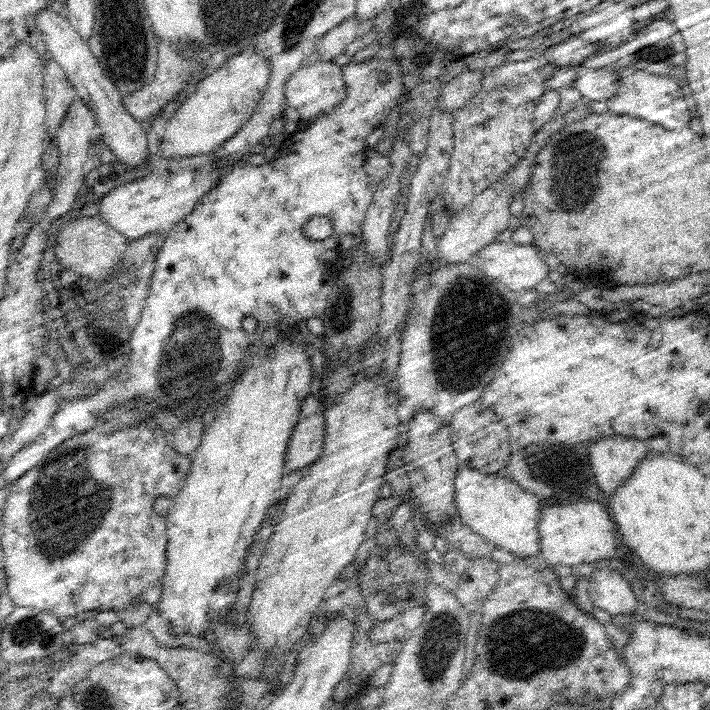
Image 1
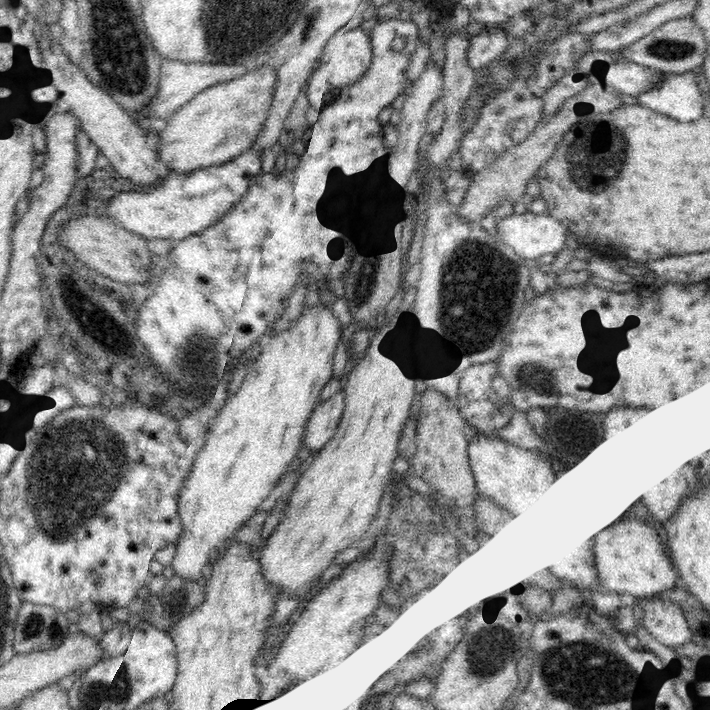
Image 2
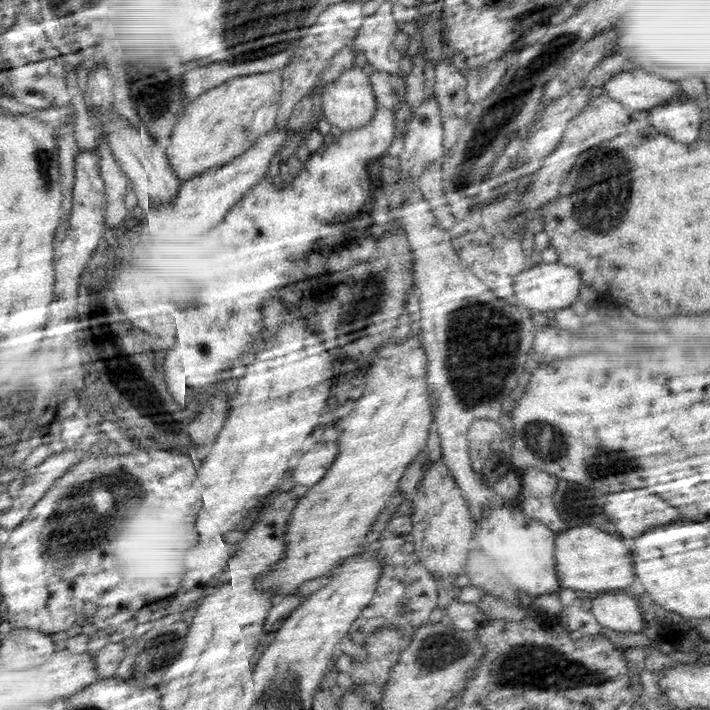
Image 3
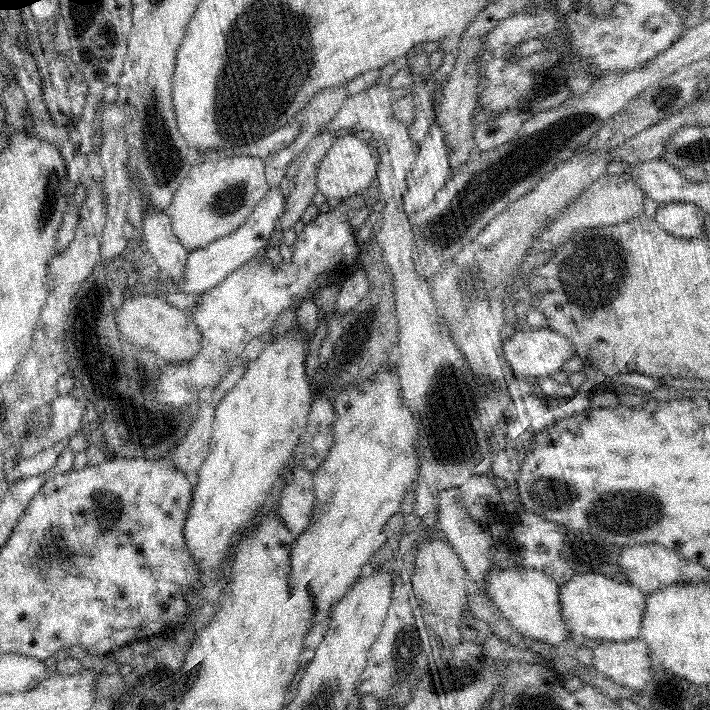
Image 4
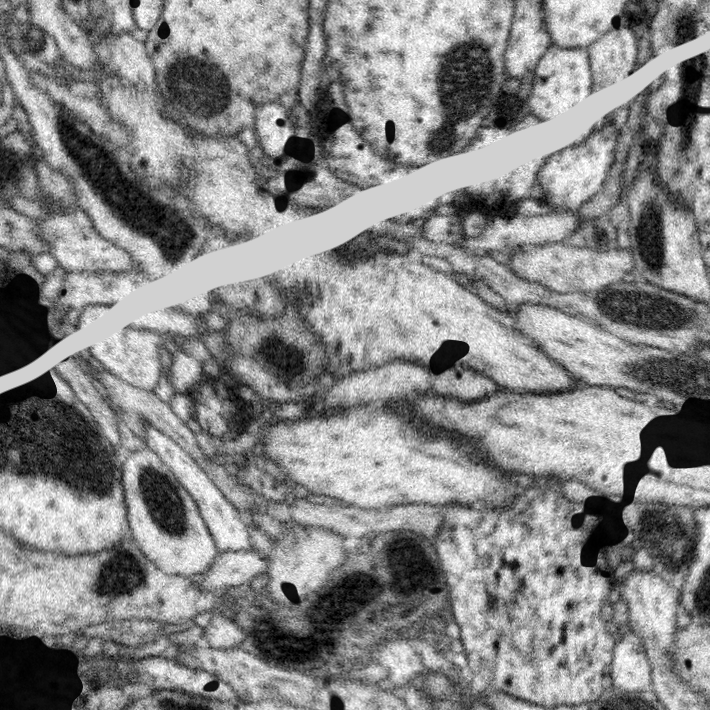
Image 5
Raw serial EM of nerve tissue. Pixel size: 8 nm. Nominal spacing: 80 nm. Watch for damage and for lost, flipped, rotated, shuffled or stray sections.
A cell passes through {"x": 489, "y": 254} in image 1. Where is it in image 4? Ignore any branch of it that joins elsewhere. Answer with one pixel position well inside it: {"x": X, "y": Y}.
{"x": 533, "y": 352}

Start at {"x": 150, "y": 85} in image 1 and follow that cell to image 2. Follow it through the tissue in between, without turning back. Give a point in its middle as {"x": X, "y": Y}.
{"x": 180, "y": 80}

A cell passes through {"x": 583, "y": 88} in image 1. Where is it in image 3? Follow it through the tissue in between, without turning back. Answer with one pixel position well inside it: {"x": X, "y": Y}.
{"x": 636, "y": 90}

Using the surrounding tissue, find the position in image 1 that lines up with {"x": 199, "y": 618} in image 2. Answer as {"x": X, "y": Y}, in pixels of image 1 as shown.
{"x": 200, "y": 649}

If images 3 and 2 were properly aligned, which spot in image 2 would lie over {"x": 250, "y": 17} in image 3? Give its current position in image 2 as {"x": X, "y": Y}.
{"x": 230, "y": 27}

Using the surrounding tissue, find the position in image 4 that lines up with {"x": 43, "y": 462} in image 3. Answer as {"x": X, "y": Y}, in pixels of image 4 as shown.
{"x": 18, "y": 479}

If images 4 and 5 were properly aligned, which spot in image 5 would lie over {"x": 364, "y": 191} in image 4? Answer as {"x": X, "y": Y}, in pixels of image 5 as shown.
{"x": 149, "y": 346}

